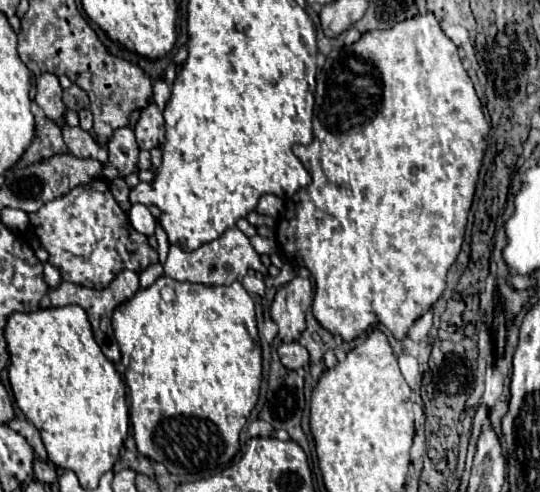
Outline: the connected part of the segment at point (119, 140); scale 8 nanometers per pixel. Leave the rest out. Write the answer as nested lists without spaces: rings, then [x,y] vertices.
[[[121,127],[113,131],[113,135],[107,141],[107,151],[109,151],[109,161],[105,163],[105,173],[103,173],[105,179],[113,181],[115,177],[125,177],[137,171],[135,163],[137,163],[139,147],[129,127]]]

